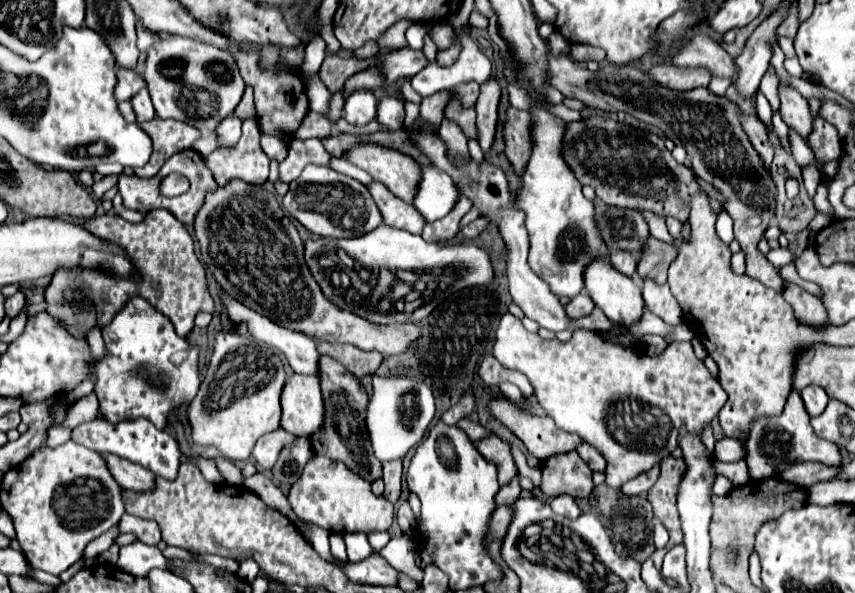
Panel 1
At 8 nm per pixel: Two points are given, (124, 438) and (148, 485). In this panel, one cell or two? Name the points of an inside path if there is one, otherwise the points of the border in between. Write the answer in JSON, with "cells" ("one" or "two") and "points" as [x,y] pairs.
{"cells":"two","points":[[102,455],[105,453],[115,454],[120,456],[120,458],[130,460],[130,462],[141,464],[144,468],[149,468],[155,474],[155,477]]}

